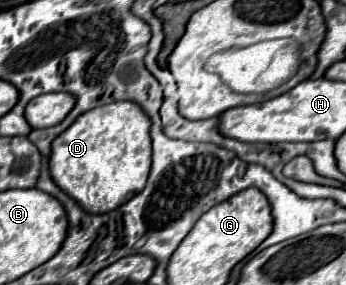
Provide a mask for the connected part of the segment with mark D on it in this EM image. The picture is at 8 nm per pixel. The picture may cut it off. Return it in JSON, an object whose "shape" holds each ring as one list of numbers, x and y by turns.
{"shape":[[112,102,84,112,54,142,50,176,86,212,104,214,136,196,150,172,150,118,134,102]]}

